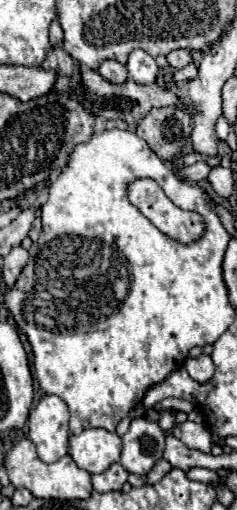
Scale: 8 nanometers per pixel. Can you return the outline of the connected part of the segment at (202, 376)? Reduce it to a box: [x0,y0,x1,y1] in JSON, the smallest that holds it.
[184,354,214,382]

